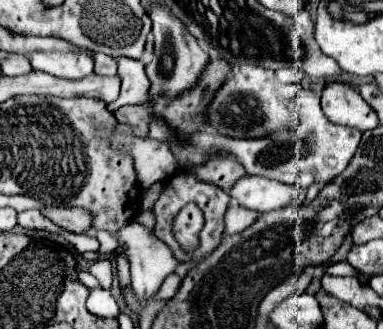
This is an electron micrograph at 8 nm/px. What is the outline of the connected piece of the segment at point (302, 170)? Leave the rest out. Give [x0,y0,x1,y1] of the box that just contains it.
[149,88,361,188]

